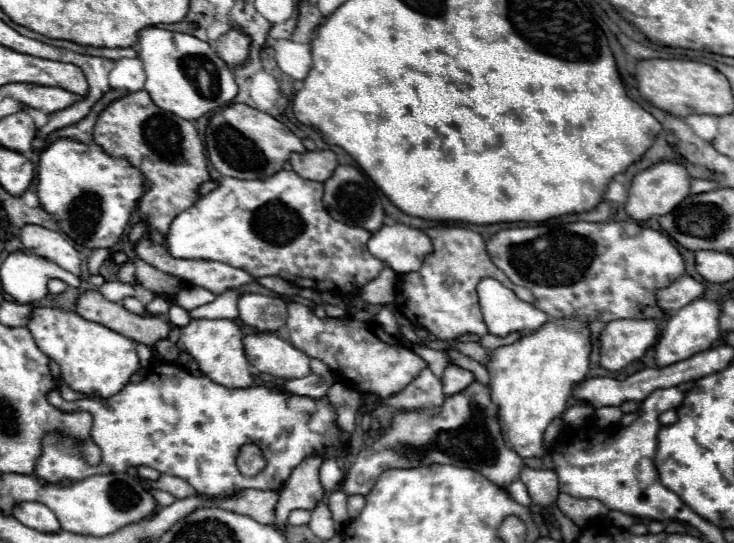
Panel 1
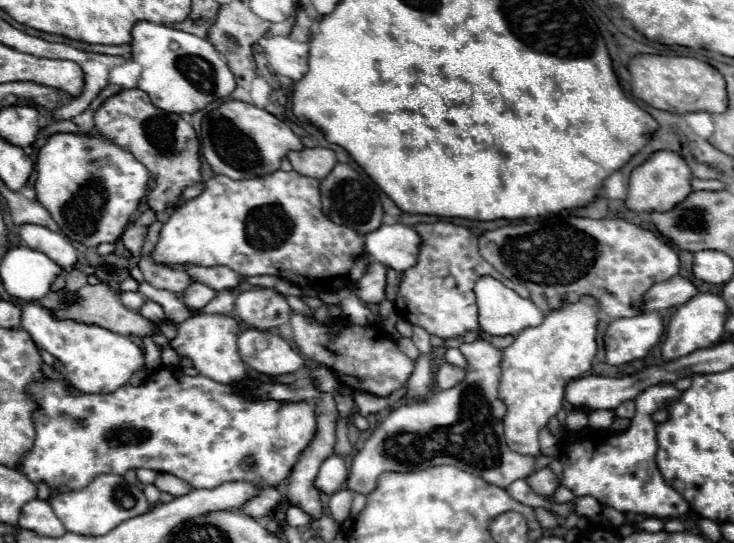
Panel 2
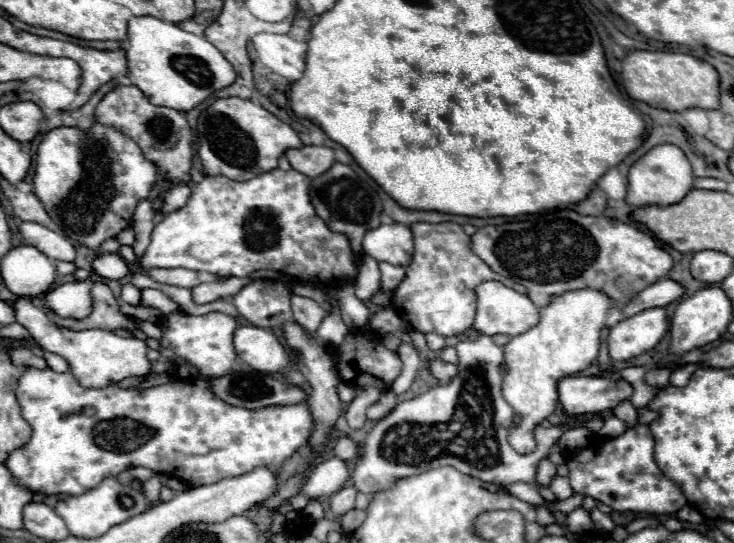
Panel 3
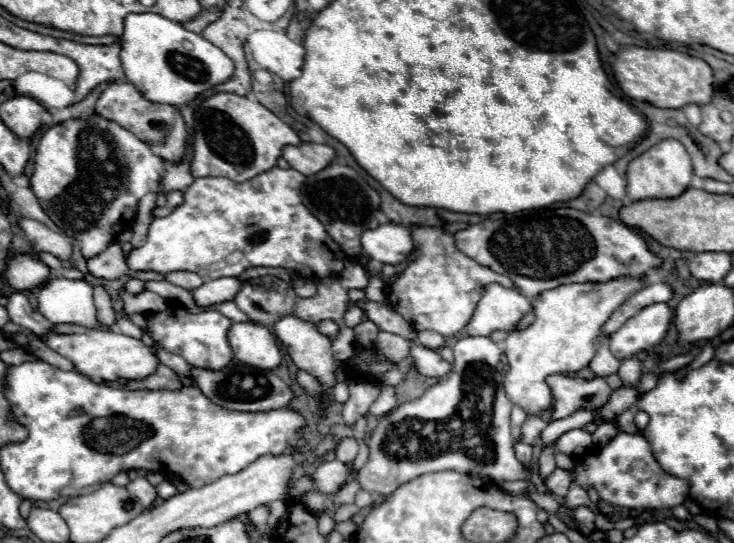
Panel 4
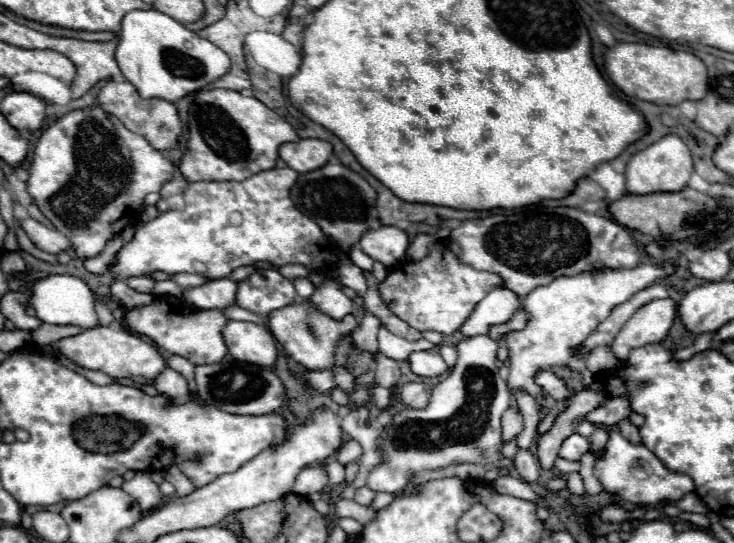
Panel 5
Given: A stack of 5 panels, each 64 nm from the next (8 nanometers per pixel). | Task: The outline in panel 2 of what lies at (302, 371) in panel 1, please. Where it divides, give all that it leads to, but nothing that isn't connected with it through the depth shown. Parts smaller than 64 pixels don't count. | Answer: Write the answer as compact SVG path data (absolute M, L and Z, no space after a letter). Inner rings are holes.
M244 330L238 336L242 360L268 376L296 374L306 370L306 358L284 338L264 330Z

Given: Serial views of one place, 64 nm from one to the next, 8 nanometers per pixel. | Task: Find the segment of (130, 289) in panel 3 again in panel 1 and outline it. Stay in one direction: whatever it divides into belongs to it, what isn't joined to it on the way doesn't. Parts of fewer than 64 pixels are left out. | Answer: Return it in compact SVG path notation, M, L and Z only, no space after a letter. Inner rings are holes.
M124 298L124 308L134 312L134 314L138 314L138 316L148 316L146 306L138 298Z

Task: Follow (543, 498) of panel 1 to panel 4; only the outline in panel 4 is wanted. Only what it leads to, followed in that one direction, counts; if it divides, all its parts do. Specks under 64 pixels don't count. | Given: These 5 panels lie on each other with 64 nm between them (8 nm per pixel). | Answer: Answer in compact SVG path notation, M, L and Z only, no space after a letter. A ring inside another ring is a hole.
M544 448L540 452L540 458L538 458L538 474L540 474L542 480L546 480L554 470L556 470L554 452L552 452L552 448Z

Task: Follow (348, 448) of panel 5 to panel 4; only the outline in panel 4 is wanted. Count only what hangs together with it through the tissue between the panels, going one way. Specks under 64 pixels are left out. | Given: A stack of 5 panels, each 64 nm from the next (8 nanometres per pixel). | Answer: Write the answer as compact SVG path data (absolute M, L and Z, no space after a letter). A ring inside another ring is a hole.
M342 438L338 444L336 444L336 458L340 462L352 462L358 454L358 444L354 438Z

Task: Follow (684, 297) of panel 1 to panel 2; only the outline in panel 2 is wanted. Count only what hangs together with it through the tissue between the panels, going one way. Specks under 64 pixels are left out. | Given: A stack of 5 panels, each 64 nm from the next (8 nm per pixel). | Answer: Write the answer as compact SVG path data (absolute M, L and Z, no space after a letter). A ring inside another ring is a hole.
M674 276L672 280L654 284L648 290L644 310L658 312L658 310L668 310L668 308L678 308L696 294L698 294L698 288L688 278Z

